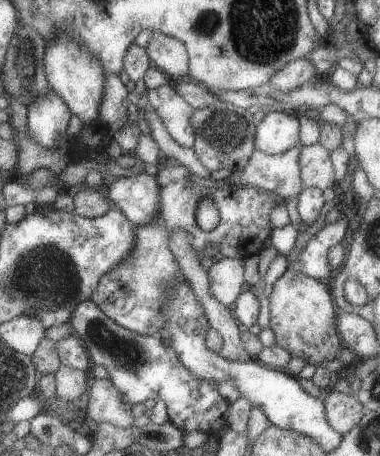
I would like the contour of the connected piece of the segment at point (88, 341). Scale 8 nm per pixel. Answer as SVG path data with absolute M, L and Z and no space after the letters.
M85 298L73 308L68 323L72 332L81 340L89 354L91 365L103 366L107 379L121 392L127 404L143 403L147 399L163 400L167 408L167 419L182 434L192 430L208 436L216 435L225 428L229 416L229 403L218 394L215 380L193 379L191 372L180 364L175 352L151 336L131 332L112 322L90 298Z

